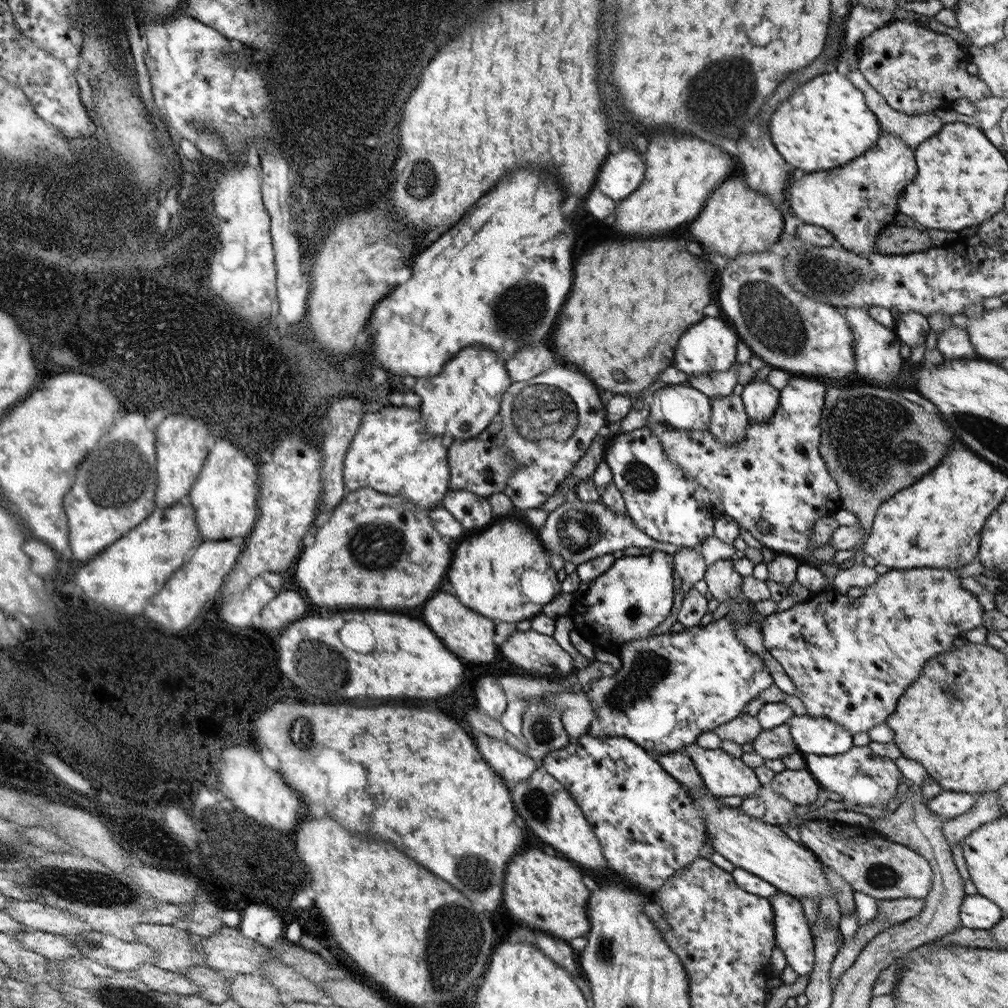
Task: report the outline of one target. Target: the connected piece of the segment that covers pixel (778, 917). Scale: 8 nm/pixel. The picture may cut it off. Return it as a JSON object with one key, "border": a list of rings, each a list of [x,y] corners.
{"border":[[[779,891],[770,896],[768,901],[773,911],[774,942],[783,952],[787,966],[798,976],[809,974],[814,963],[814,942],[800,902],[795,897]]]}

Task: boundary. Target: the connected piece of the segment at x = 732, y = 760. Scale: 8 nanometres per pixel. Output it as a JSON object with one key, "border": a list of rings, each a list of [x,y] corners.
{"border":[[[693,743],[685,746],[683,752],[695,765],[706,790],[717,798],[739,796],[743,800],[762,786],[752,768],[720,748],[709,750]]]}

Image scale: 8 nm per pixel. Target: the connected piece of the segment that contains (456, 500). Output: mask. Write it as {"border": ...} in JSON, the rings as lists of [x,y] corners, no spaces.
{"border":[[[447,489],[442,496],[442,506],[467,530],[478,532],[495,519],[486,497],[466,490]]]}

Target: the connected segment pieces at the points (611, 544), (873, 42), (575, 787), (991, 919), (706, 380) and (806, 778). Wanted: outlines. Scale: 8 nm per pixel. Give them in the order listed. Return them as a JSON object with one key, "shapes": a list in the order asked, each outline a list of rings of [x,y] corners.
{"shapes":[[[[577,497],[565,501],[549,512],[544,524],[537,530],[541,546],[553,550],[564,562],[572,562],[576,566],[602,554],[612,554],[615,550],[623,550],[629,546],[637,548],[658,547],[657,542],[643,534],[628,515],[613,512],[600,500],[597,502],[583,502]]],[[[891,19],[861,39],[857,53],[857,67],[863,78],[891,109],[905,115],[931,113],[943,102],[959,98],[966,98],[973,104],[992,94],[977,75],[969,75],[965,71],[969,61],[965,49],[948,35],[913,21]]],[[[586,733],[574,741],[568,740],[568,743],[563,748],[548,752],[547,755],[540,759],[540,766],[544,768],[547,774],[550,774],[559,784],[565,787],[575,804],[581,809],[587,824],[589,824],[595,838],[598,840],[603,858],[611,870],[615,868],[619,874],[625,874],[621,878],[627,878],[629,882],[635,882],[637,886],[641,886],[641,890],[644,890],[646,894],[651,895],[663,884],[664,880],[673,876],[673,873],[680,871],[681,868],[687,868],[687,864],[691,864],[695,858],[701,858],[698,856],[697,850],[706,841],[705,829],[702,818],[700,818],[700,810],[692,804],[692,797],[688,796],[687,787],[683,787],[670,774],[667,774],[649,752],[637,746],[632,740],[623,737],[593,737],[588,736]]],[[[979,893],[964,895],[958,912],[961,926],[988,930],[1003,917],[1000,908]]],[[[729,368],[723,372],[711,371],[704,375],[689,375],[686,384],[709,398],[733,395],[732,391],[736,385],[735,371]]],[[[806,768],[783,769],[773,775],[767,786],[794,805],[806,805],[809,808],[821,787]]]]}

